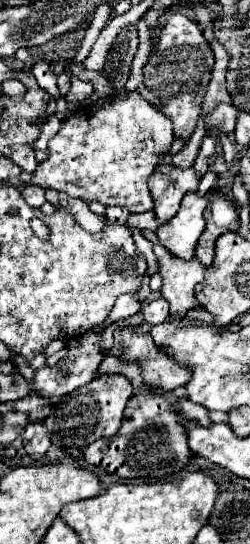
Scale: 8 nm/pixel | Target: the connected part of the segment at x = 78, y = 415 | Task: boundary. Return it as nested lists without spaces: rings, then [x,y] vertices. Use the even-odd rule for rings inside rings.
[[[97,375],[91,383],[75,389],[67,397],[53,399],[53,407],[49,417],[43,421],[47,427],[47,433],[51,437],[51,443],[63,451],[69,453],[83,453],[83,449],[101,439],[101,437],[113,437],[123,419],[123,409],[133,393],[133,387],[127,377],[123,375]]]

